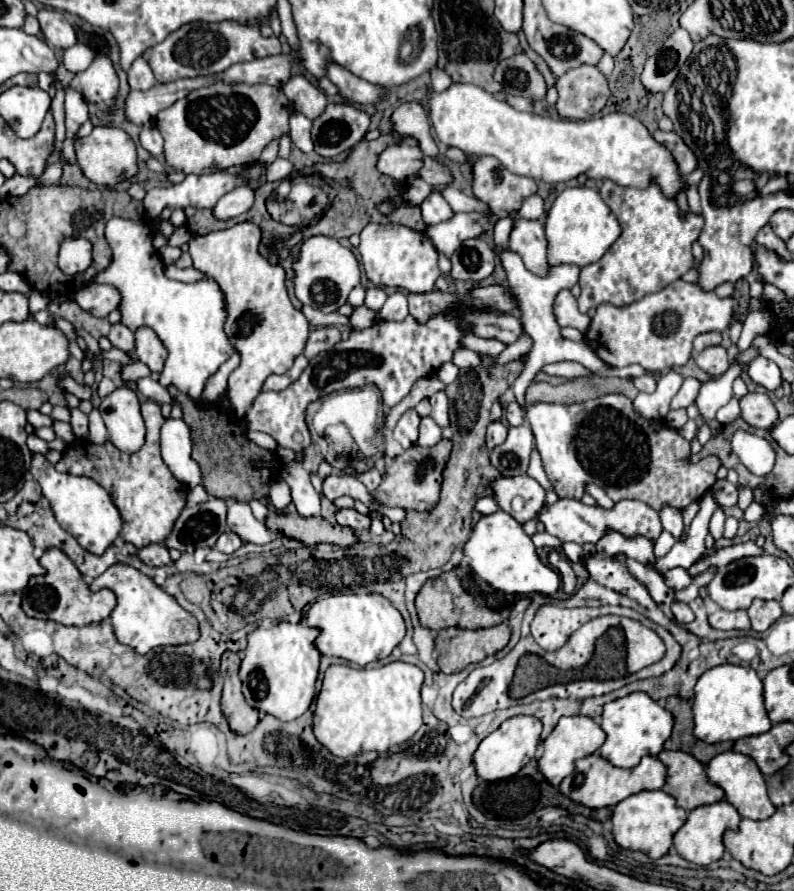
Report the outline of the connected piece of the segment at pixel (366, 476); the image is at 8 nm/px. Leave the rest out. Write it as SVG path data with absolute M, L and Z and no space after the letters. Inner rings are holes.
M348 469L348 473L354 475L354 477L358 477L358 479L368 487L370 493L374 493L374 491L380 487L380 483L382 483L382 475L378 473L378 469L370 469L370 471L362 473L362 475L356 475L352 469Z

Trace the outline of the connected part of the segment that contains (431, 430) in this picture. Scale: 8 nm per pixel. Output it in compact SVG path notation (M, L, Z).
M424 417L420 423L420 437L418 437L418 445L422 447L432 447L442 439L442 429L436 425L436 421L432 417Z

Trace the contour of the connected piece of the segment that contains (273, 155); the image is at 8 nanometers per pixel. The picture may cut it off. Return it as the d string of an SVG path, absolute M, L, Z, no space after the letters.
M273 140L269 145L263 150L258 162L265 167L268 167L273 163L278 157L279 150L279 140Z

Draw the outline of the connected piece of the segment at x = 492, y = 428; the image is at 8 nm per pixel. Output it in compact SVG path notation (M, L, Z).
M492 421L488 425L488 433L486 433L486 447L494 449L496 445L500 445L504 441L506 433L508 433L508 427L502 421Z

